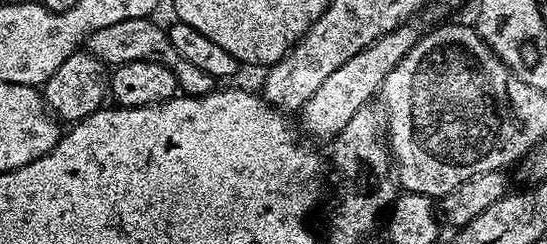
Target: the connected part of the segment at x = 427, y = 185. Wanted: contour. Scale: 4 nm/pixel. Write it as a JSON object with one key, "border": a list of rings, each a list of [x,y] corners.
{"border":[[[451,23],[448,27],[439,27],[436,31],[429,32],[428,35],[426,32],[426,34],[419,38],[419,40],[413,45],[413,49],[409,49],[409,53],[405,53],[405,57],[397,66],[395,66],[393,73],[389,73],[389,77],[385,77],[385,81],[381,88],[381,100],[383,99],[383,103],[381,102],[381,111],[385,116],[385,134],[387,137],[387,146],[391,152],[393,175],[397,180],[398,186],[402,188],[404,192],[412,191],[413,193],[421,193],[422,195],[441,197],[445,193],[449,193],[449,189],[457,189],[457,185],[461,185],[461,181],[469,181],[469,177],[473,177],[477,173],[503,171],[504,169],[507,169],[507,166],[509,166],[510,163],[512,163],[512,165],[518,164],[523,156],[531,150],[529,144],[523,143],[523,139],[519,139],[519,135],[515,135],[515,127],[511,127],[511,123],[507,123],[507,111],[503,111],[503,79],[507,79],[507,74],[511,71],[489,49],[489,45],[485,45],[483,39],[480,43],[477,43],[477,45],[475,45],[475,39],[473,39],[471,45],[473,45],[473,49],[477,49],[477,53],[481,55],[481,59],[485,59],[483,63],[485,63],[485,71],[487,71],[487,83],[491,85],[493,93],[495,93],[497,99],[499,99],[499,107],[501,107],[501,117],[503,117],[503,119],[497,119],[497,121],[491,119],[491,121],[493,121],[493,127],[495,127],[495,123],[497,123],[497,139],[481,141],[481,145],[477,143],[479,149],[473,149],[473,151],[477,151],[477,155],[469,155],[469,165],[463,163],[463,161],[459,159],[457,163],[461,163],[461,165],[457,165],[457,167],[455,167],[455,165],[453,165],[453,167],[451,167],[451,165],[447,167],[447,165],[441,165],[441,163],[433,161],[433,159],[427,157],[427,155],[417,147],[417,143],[411,139],[411,129],[409,129],[409,91],[411,91],[411,77],[413,77],[413,71],[415,71],[415,67],[417,67],[417,61],[419,61],[423,55],[427,55],[429,51],[433,51],[435,47],[445,45],[445,43],[449,43],[449,41],[463,41],[463,43],[467,43],[467,35],[472,35],[474,32],[474,26],[461,25],[459,23]]]}

